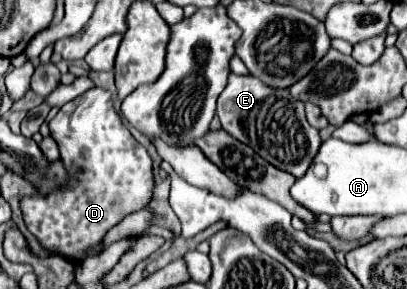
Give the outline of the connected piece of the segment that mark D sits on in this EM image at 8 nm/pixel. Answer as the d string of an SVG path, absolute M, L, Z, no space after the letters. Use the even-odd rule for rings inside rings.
M93 87L87 93L75 97L73 101L65 103L55 119L49 123L51 135L61 147L61 159L69 169L71 183L67 189L55 191L49 197L25 197L21 201L23 217L29 231L49 249L57 251L61 257L75 261L85 257L85 249L95 247L101 237L117 225L125 215L143 209L151 199L153 191L153 173L151 173L151 157L143 145L139 145L129 129L121 123L121 117L113 109L113 95L101 87Z

